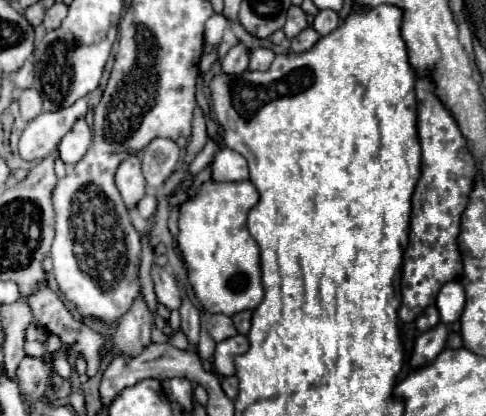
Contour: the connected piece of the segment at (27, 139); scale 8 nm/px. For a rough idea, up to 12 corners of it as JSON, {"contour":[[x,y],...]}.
{"contour":[[87,100],[43,112],[19,138],[23,160],[43,160],[87,114]]}

